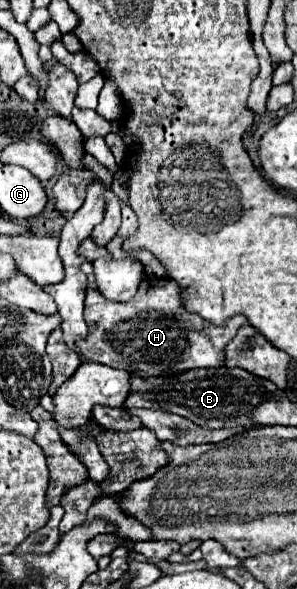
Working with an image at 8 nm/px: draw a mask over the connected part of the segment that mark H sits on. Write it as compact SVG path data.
M91 262L83 264L81 270L89 278L85 298L85 322L89 334L85 340L77 342L81 354L91 362L129 370L141 378L177 376L191 368L223 366L225 344L247 320L243 314L235 314L231 320L217 326L203 320L199 314L187 312L183 308L179 284L169 278L147 278L131 300L113 302L99 292Z

